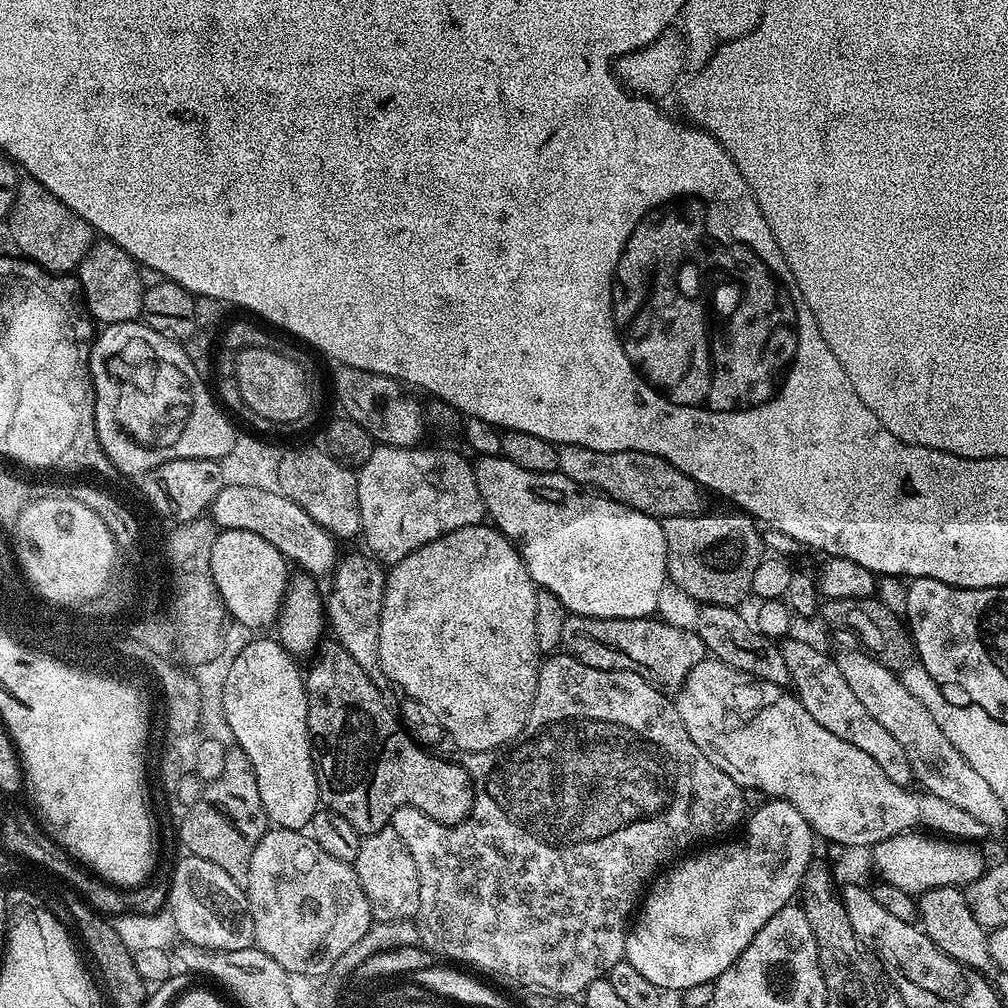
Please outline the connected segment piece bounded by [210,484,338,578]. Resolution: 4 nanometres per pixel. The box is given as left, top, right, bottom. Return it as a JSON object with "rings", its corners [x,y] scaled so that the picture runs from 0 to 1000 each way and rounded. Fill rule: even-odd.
{"rings":[[[226,481],[219,484],[208,501],[208,515],[215,525],[231,524],[232,526],[248,526],[248,530],[256,530],[268,538],[287,557],[299,560],[303,568],[311,572],[324,572],[335,559],[333,552],[334,537],[327,529],[319,526],[306,510],[288,494],[279,490],[270,490],[253,482]]]}

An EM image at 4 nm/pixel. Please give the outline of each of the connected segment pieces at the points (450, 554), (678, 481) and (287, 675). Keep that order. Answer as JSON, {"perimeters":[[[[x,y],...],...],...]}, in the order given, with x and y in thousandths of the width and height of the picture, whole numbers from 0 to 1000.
{"perimeters":[[[[484,518],[475,520],[467,520],[466,522],[458,522],[454,526],[450,526],[441,532],[436,532],[431,538],[427,538],[423,542],[419,542],[415,546],[411,546],[407,550],[403,550],[403,554],[399,554],[393,560],[388,561],[387,566],[384,568],[381,576],[381,596],[379,597],[379,613],[377,614],[377,624],[375,625],[375,653],[377,654],[376,666],[381,666],[381,671],[389,679],[394,679],[403,689],[409,694],[414,694],[442,725],[448,729],[450,737],[456,741],[457,747],[462,746],[481,746],[482,744],[490,744],[496,742],[499,738],[505,738],[514,727],[518,724],[518,720],[522,720],[522,712],[526,712],[526,704],[530,696],[530,688],[532,688],[532,678],[534,677],[534,669],[536,668],[536,660],[538,658],[538,645],[532,639],[532,626],[530,625],[530,593],[532,592],[533,580],[529,579],[526,569],[522,565],[519,554],[512,547],[511,540],[496,527],[495,524]]],[[[568,440],[555,441],[553,452],[556,469],[576,484],[590,486],[643,512],[679,512],[690,504],[692,481],[656,452],[640,448],[594,448]]],[[[250,633],[240,645],[237,656],[226,672],[223,690],[229,713],[224,719],[230,725],[233,741],[238,742],[244,752],[248,752],[250,763],[256,776],[256,788],[260,792],[262,807],[276,821],[305,822],[306,816],[318,801],[317,785],[313,775],[313,759],[310,732],[306,728],[306,685],[303,672],[294,664],[291,650],[284,646],[274,633],[256,635]]]]}

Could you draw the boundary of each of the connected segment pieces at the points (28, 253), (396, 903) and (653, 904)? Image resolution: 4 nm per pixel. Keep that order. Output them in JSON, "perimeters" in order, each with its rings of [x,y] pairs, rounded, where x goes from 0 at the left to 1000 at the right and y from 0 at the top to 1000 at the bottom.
{"perimeters":[[[[33,177],[19,180],[16,198],[6,219],[13,229],[17,251],[25,258],[32,258],[37,264],[54,271],[74,271],[93,238],[91,225]]],[[[388,819],[358,832],[351,860],[370,914],[389,917],[392,913],[405,913],[416,906],[415,859]]],[[[766,792],[754,803],[747,805],[741,813],[737,818],[738,826],[731,833],[726,833],[723,837],[707,836],[705,839],[695,840],[690,843],[695,845],[688,844],[672,852],[662,863],[656,864],[646,874],[636,894],[620,929],[620,953],[660,985],[675,986],[680,980],[712,971],[740,942],[748,929],[756,923],[756,919],[777,900],[785,898],[793,886],[798,865],[808,853],[808,826],[800,812],[796,812],[796,808],[792,808],[792,804],[784,800],[784,796]]]]}

